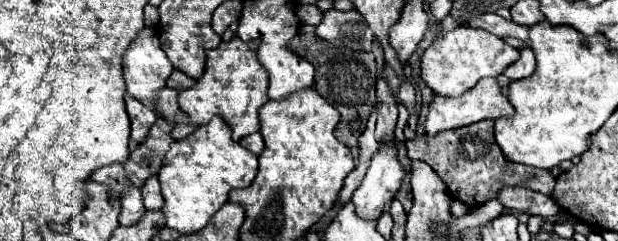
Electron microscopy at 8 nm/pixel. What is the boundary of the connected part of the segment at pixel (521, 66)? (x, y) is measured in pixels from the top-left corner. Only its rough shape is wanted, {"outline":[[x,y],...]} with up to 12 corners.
{"outline":[[521,49],[519,61],[509,65],[503,75],[525,79],[535,71],[535,55]]}

